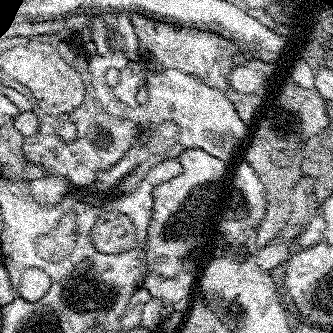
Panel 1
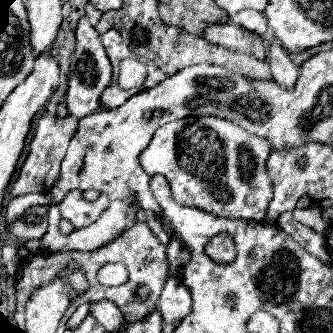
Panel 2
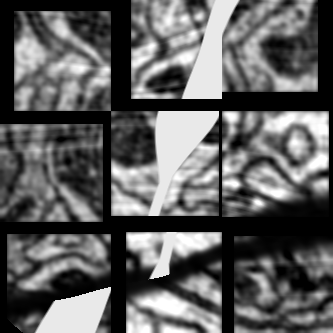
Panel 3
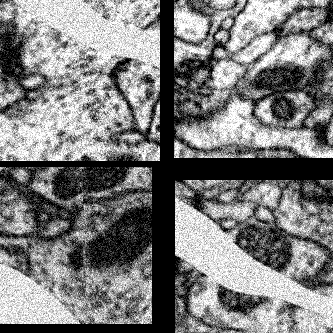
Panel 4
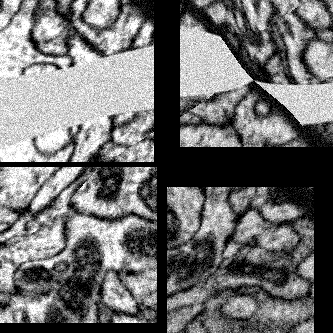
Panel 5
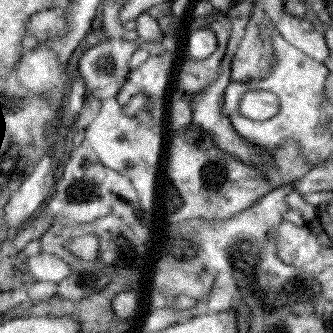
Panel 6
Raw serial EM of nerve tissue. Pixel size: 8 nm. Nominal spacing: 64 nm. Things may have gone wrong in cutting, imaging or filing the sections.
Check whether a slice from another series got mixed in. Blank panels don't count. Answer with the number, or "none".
4

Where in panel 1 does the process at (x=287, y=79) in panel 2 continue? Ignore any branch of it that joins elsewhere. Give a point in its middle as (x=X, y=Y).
(x=270, y=257)

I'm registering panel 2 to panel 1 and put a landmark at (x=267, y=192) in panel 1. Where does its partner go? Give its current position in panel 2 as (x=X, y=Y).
(x=209, y=58)

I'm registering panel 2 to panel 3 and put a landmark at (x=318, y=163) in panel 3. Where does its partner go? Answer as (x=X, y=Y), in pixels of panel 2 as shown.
(x=204, y=297)

